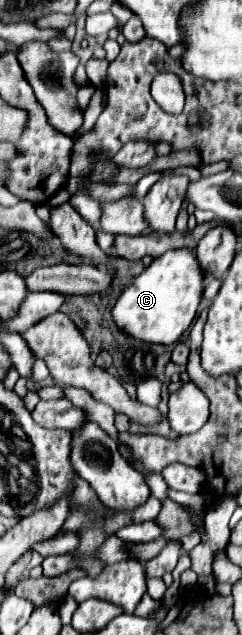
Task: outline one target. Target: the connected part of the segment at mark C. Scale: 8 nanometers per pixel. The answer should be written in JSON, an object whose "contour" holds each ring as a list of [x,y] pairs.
{"contour":[[[170,250],[134,278],[112,306],[112,320],[118,330],[134,340],[150,344],[174,344],[192,324],[202,300],[202,272],[192,250]]]}

